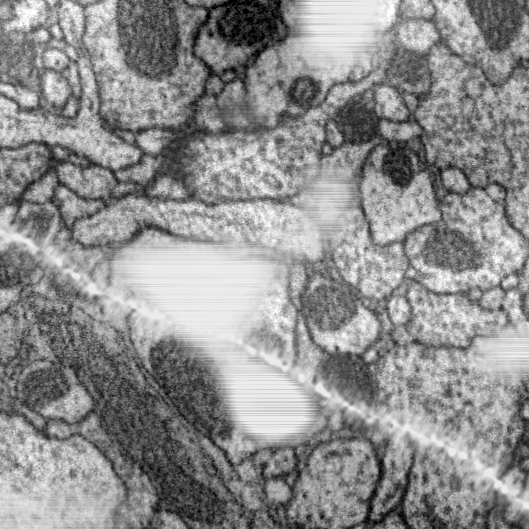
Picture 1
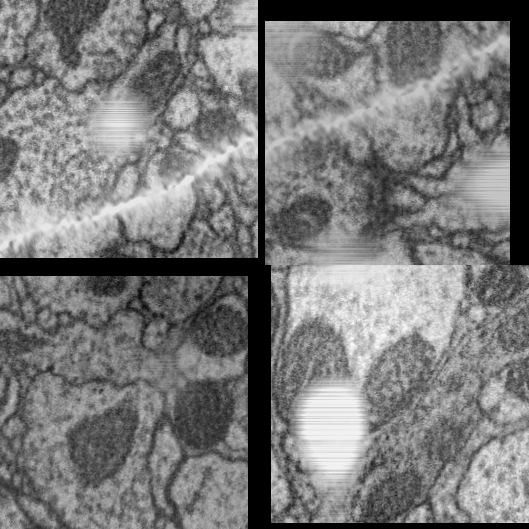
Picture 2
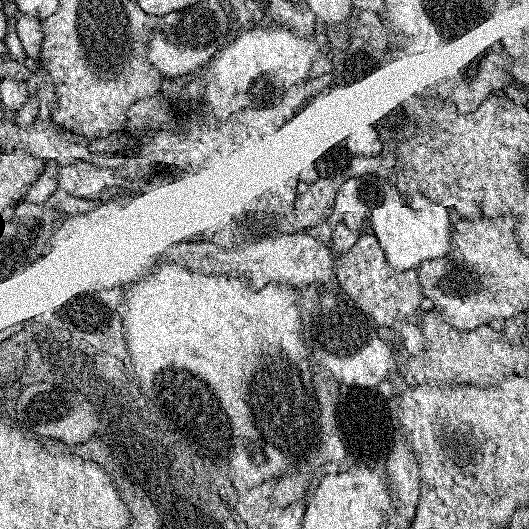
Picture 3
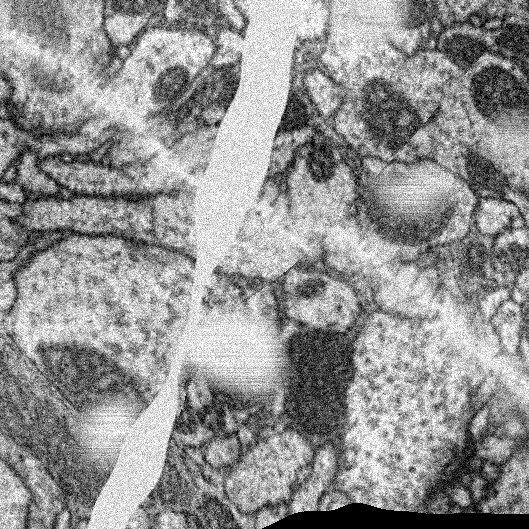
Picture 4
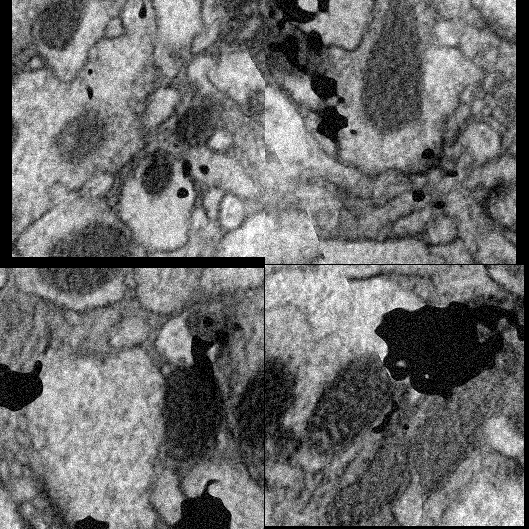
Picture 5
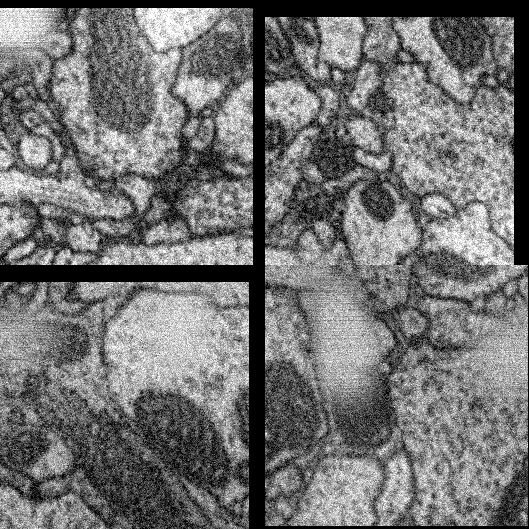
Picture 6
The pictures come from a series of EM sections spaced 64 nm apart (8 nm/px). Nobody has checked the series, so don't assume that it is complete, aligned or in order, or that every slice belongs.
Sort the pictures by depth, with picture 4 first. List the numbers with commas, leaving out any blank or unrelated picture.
4, 5, 6, 1, 3, 2

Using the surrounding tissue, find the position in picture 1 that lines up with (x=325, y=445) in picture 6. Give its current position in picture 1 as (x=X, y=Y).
(x=322, y=435)

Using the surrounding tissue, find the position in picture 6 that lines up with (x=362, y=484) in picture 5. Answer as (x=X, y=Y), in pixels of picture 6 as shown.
(x=182, y=525)

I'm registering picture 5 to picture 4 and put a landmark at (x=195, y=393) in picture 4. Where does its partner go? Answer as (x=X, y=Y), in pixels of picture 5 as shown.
(x=294, y=425)

